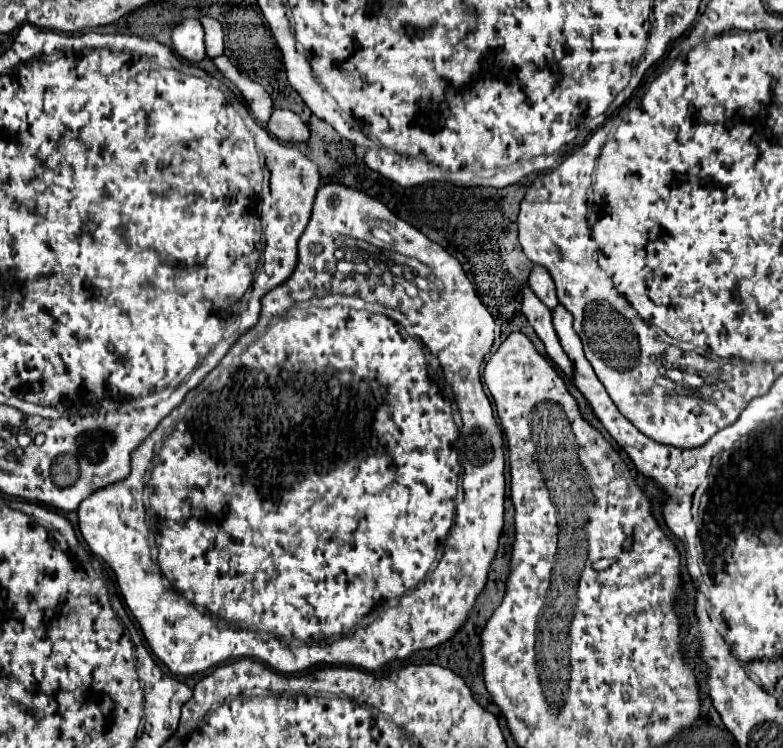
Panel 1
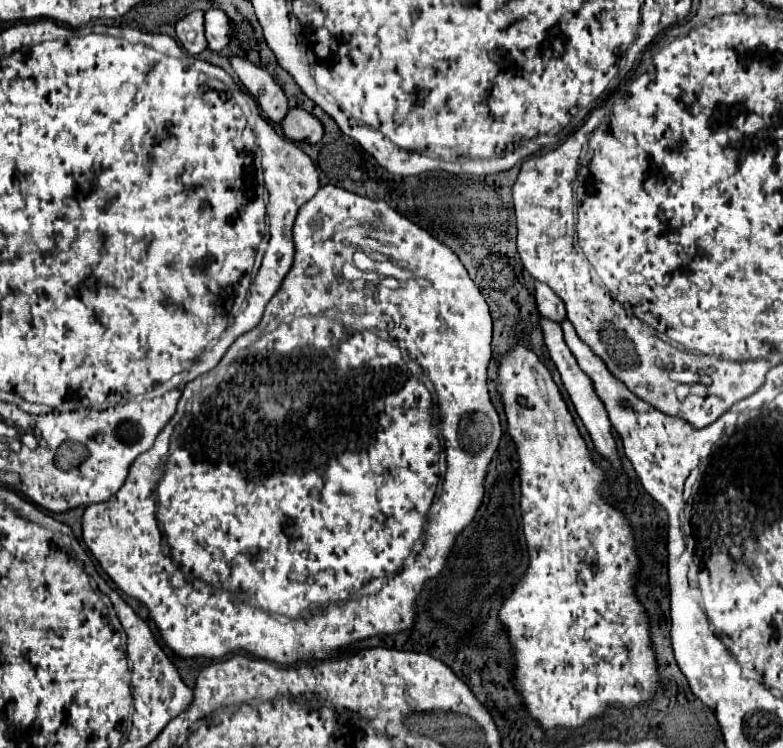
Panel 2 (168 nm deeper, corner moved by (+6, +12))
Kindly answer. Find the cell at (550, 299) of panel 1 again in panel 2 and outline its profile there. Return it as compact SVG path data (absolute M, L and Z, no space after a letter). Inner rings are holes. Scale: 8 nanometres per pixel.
M535 282L535 300L537 300L537 310L555 322L561 322L565 318L565 304L561 302L559 296L553 294L553 290L543 284L543 282Z

